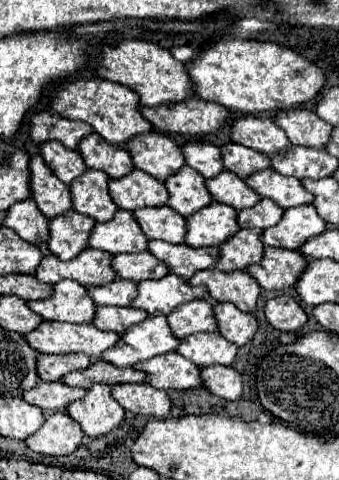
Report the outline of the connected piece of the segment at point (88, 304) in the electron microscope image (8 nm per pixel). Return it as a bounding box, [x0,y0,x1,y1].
[29,280,97,324]

